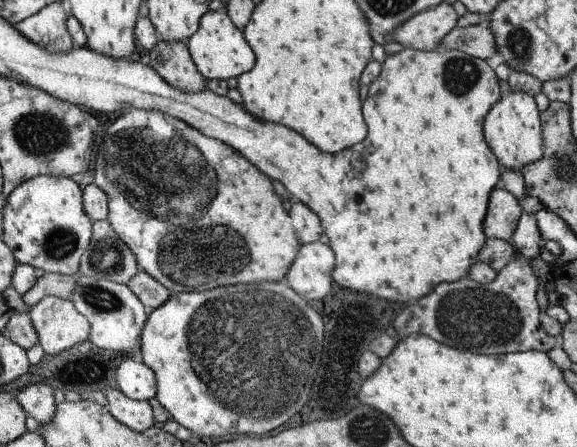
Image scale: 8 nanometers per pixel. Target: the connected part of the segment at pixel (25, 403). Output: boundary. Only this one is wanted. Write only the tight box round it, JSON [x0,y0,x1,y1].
[17,383,56,425]

